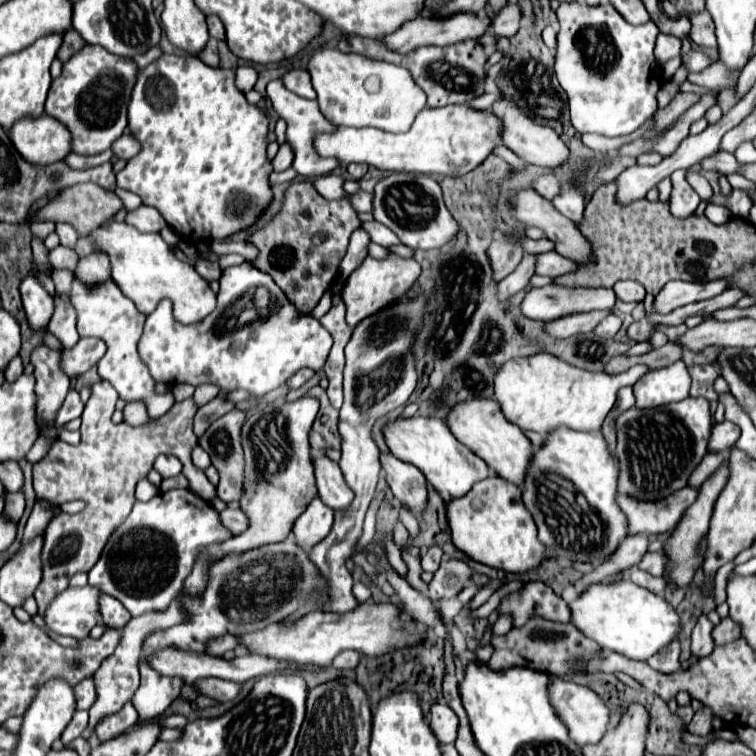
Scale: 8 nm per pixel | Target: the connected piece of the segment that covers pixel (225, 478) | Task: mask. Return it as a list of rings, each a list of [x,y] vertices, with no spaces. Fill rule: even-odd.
[[[241,410],[227,412],[225,416],[221,416],[219,420],[215,420],[215,424],[211,424],[207,428],[207,432],[205,432],[203,438],[199,438],[199,446],[211,456],[211,464],[219,472],[217,496],[223,502],[239,500],[239,496],[243,494],[243,448],[241,448],[241,440],[239,440],[243,422],[245,422],[245,412],[241,412]]]

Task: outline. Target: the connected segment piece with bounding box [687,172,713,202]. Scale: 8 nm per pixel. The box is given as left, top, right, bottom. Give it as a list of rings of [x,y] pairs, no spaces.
[[[689,172],[687,174],[687,180],[689,180],[689,184],[695,188],[695,192],[701,196],[701,200],[709,200],[711,198],[711,186],[709,186],[709,182],[699,174],[699,172]]]

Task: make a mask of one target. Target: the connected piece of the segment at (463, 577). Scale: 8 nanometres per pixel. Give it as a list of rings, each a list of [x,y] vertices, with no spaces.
[[[443,558],[441,568],[435,572],[431,584],[429,584],[429,598],[441,600],[441,598],[453,598],[457,596],[465,586],[471,582],[473,570],[463,562],[455,558]]]

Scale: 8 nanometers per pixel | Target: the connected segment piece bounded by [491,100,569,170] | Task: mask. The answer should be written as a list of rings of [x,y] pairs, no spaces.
[[[499,100],[493,104],[491,108],[501,120],[503,120],[503,144],[513,150],[519,158],[523,158],[527,164],[535,164],[535,166],[541,166],[541,168],[549,168],[549,170],[555,170],[555,168],[561,168],[567,164],[567,158],[569,158],[569,148],[565,146],[565,142],[557,136],[555,130],[551,128],[545,128],[545,126],[539,126],[535,120],[531,120],[529,116],[525,116],[513,102],[509,100]]]

